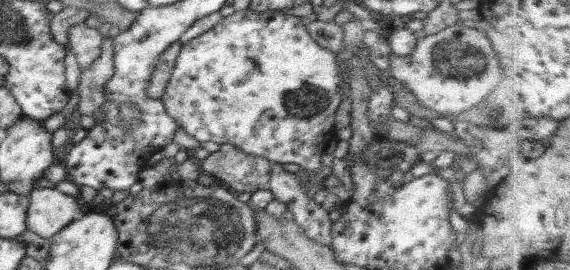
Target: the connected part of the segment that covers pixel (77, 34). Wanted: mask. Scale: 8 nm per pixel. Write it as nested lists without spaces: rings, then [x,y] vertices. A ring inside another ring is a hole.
[[[83,20],[73,24],[68,31],[68,42],[78,65],[88,67],[101,54],[103,35],[95,28],[87,27]]]

